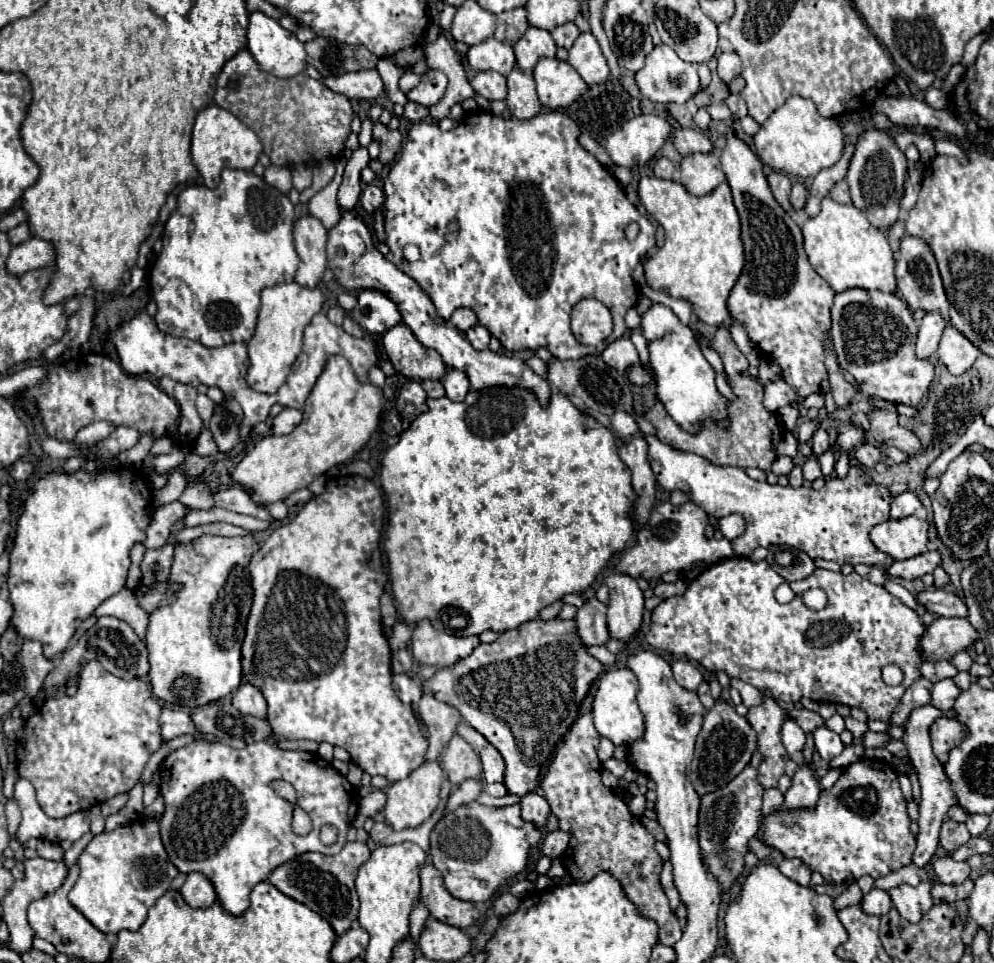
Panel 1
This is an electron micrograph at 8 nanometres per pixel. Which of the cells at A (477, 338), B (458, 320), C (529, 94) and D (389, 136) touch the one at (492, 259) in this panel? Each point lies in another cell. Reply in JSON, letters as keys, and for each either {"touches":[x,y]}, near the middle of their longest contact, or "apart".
{"A":{"touches":[485,327]},"B":{"touches":[466,307]},"C":{"touches":[529,118]},"D":{"touches":[397,152]}}

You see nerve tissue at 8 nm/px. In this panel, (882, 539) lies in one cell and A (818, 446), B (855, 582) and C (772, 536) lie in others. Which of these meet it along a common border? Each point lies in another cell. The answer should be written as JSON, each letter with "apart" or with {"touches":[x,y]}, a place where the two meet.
{"A":"apart","B":"apart","C":{"touches":[875,545]}}

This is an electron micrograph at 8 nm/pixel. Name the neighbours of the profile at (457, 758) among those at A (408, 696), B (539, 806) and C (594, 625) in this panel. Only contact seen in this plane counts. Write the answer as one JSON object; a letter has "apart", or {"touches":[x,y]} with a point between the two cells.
{"A":"apart","B":"apart","C":"apart"}

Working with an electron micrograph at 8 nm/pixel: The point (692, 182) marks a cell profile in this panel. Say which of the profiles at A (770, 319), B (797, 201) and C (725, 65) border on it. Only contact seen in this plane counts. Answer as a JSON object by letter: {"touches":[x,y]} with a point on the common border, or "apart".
{"A":{"touches":[721,166]},"B":"apart","C":"apart"}

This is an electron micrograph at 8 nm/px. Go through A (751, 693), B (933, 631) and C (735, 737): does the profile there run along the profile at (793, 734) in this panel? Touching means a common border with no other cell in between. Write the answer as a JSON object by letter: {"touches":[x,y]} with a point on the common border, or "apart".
{"A":"apart","B":"apart","C":"apart"}

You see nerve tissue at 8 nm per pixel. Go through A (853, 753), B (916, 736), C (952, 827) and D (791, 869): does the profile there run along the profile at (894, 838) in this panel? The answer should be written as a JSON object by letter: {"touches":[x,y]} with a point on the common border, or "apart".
{"A":{"touches":[853,762]},"B":{"touches":[914,849]},"C":"apart","D":{"touches":[799,859]}}

